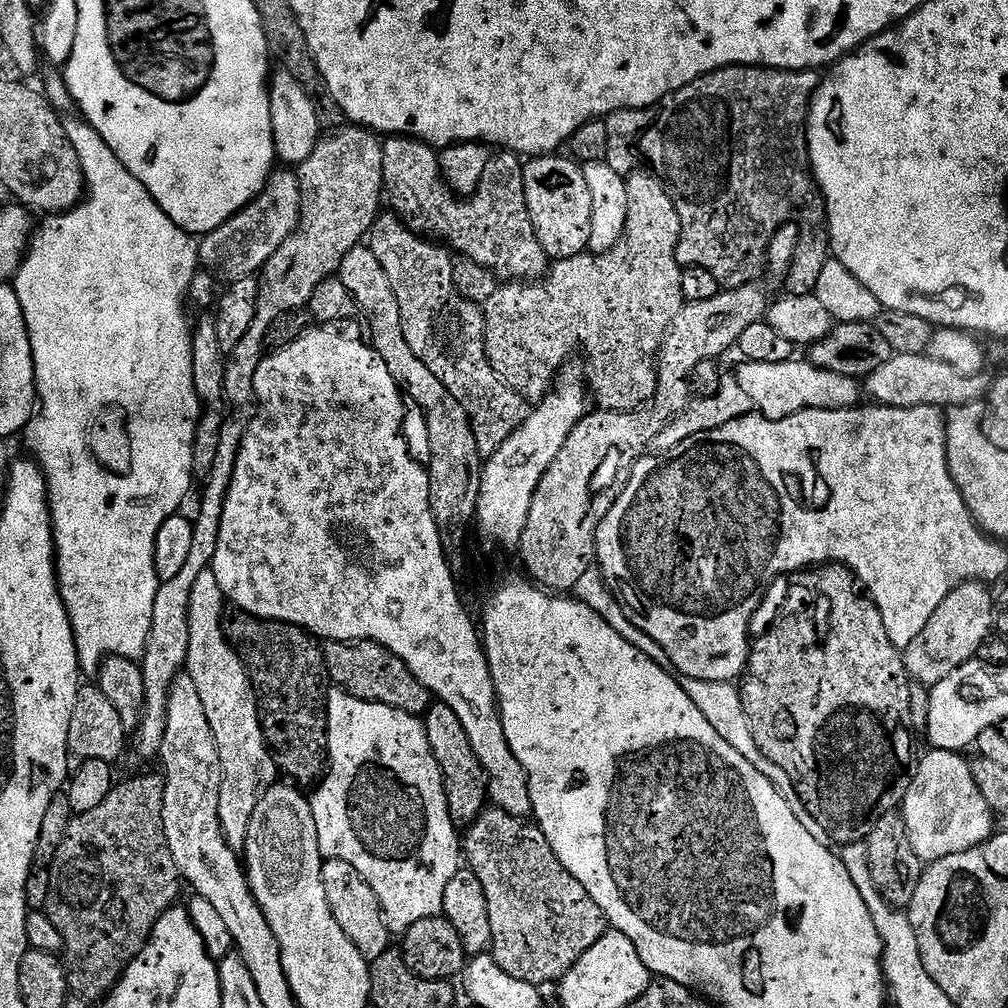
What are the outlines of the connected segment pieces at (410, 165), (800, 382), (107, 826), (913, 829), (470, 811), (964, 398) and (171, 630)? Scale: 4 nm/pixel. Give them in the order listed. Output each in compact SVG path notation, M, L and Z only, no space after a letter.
M394 136L385 139L383 145L382 174L386 204L410 231L443 242L453 253L474 258L478 266L486 266L504 282L531 282L547 273L550 258L542 250L538 234L534 234L534 226L530 222L525 200L524 164L517 153L500 150L489 155L476 192L473 196L458 198L440 174L440 158L433 145L413 140L411 136Z
M793 358L786 362L749 360L741 365L734 372L734 377L745 391L753 409L768 420L781 420L804 408L854 408L861 403L862 384L857 377L822 370L804 358Z
M163 775L156 776L132 776L129 780L117 783L106 794L106 799L95 808L95 810L86 810L86 814L81 816L73 815L70 826L66 830L66 838L62 838L62 846L58 846L58 854L54 854L51 865L48 868L50 874L50 898L46 902L43 911L47 912L50 922L58 926L58 934L62 934L64 950L62 959L65 969L68 973L68 987L81 1000L90 1000L100 1002L107 997L108 993L116 987L124 971L134 962L134 958L146 946L158 918L168 908L177 903L182 889L182 877L178 866L174 862L174 854L170 854L170 846L166 842L164 833L164 823L162 822L162 810L164 809L164 778Z
M928 750L924 757L919 757L918 763L915 765L912 773L912 781L908 787L908 793L904 796L904 803L902 805L902 815L906 822L906 834L910 834L910 846L914 846L914 854L918 854L918 858L925 862L934 860L941 860L942 858L950 858L950 854L962 854L971 848L977 848L980 844L986 841L994 834L994 813L992 807L986 802L986 798L982 798L982 790L978 788L978 782L974 782L974 774L972 773L972 765L959 752L938 752L935 750Z
M433 703L422 719L430 750L444 775L450 818L457 829L467 829L468 825L473 824L483 814L490 800L482 766L474 754L474 748L470 746L470 738L466 738L466 730L462 730L462 722L458 722L458 714L454 714L450 706Z
M893 355L890 362L878 366L874 374L866 377L866 392L873 396L877 405L886 408L913 408L919 404L930 404L933 408L947 410L953 406L976 406L987 397L990 380L987 375L963 376L946 366L946 362L935 360L930 355Z
M232 416L229 420L227 417L221 423L218 454L214 454L214 466L210 466L210 474L202 481L204 493L200 496L200 513L194 516L190 554L182 570L171 580L161 583L158 594L154 598L154 618L150 618L149 637L146 638L143 655L138 660L140 677L146 686L146 694L144 695L144 713L140 716L140 725L134 729L134 736L136 736L136 752L144 760L150 759L151 756L153 759L159 753L162 738L166 732L170 686L174 678L185 671L188 662L190 590L194 588L198 574L202 574L202 570L212 566L214 550L218 544L222 510L228 497L234 466L238 462L238 450L244 441L245 427L245 417L240 416Z

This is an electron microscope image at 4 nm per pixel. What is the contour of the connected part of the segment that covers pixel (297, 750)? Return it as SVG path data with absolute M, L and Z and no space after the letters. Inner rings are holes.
M235 606L225 607L222 614L222 630L233 650L240 656L252 680L252 689L256 695L256 709L260 715L260 725L264 731L264 740L272 753L272 764L285 772L289 781L297 785L315 785L325 775L328 755L328 693L330 681L324 650L321 641L307 632L286 622L263 620L246 610Z

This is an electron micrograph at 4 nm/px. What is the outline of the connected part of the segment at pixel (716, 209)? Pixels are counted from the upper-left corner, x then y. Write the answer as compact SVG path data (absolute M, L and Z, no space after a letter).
M734 64L731 68L719 68L707 72L702 78L682 86L678 91L664 96L651 108L623 108L621 112L612 112L604 120L606 126L606 154L604 160L619 176L627 177L629 172L635 172L645 160L647 167L664 182L665 188L672 196L674 206L678 210L680 219L680 245L676 247L676 261L681 269L701 268L710 270L714 278L718 278L721 289L741 288L744 284L753 283L756 275L763 273L768 258L768 247L774 234L784 224L794 224L800 232L798 246L794 254L794 262L790 273L792 280L791 295L806 296L815 293L818 286L818 274L822 274L822 266L830 258L830 241L828 239L828 213L824 206L815 176L812 175L812 164L808 161L808 110L812 106L812 95L818 90L821 73L816 70L793 70L790 68L758 68Z

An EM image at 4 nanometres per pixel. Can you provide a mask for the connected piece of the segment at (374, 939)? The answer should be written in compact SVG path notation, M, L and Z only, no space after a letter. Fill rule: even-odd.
M325 859L322 866L322 886L326 886L326 902L330 902L330 914L334 914L334 922L342 926L346 938L350 938L354 946L358 946L358 950L369 962L377 960L383 952L389 951L390 933L378 898L374 890L370 890L366 878L362 878L362 874L358 874L358 870L350 866L350 862Z

